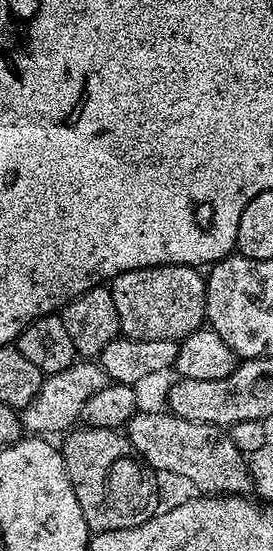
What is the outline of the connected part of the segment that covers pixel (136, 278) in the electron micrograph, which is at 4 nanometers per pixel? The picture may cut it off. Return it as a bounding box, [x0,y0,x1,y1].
[108,265,206,342]

